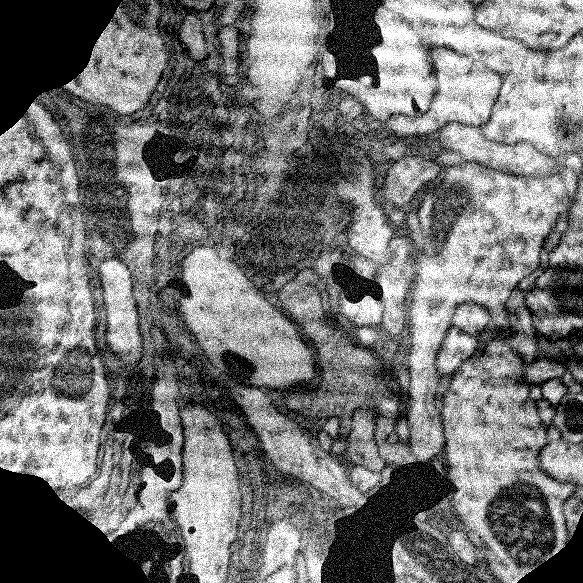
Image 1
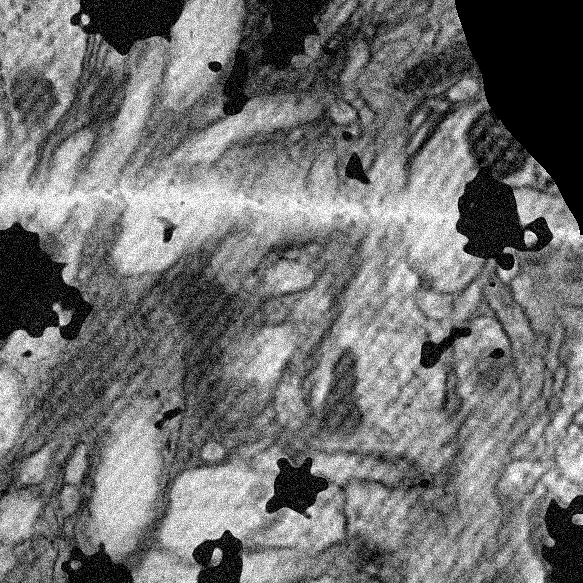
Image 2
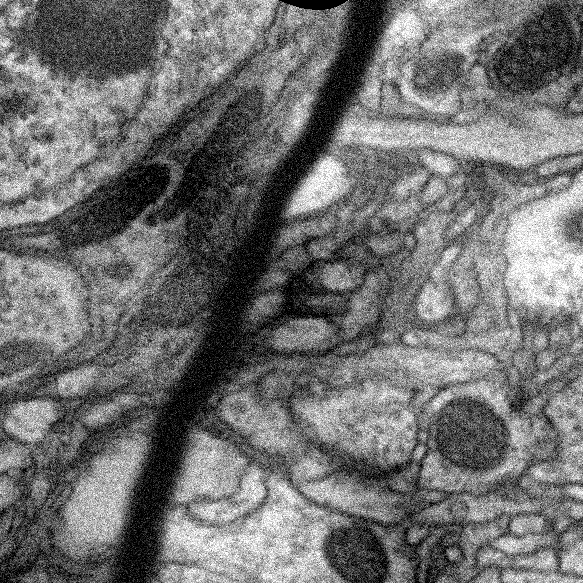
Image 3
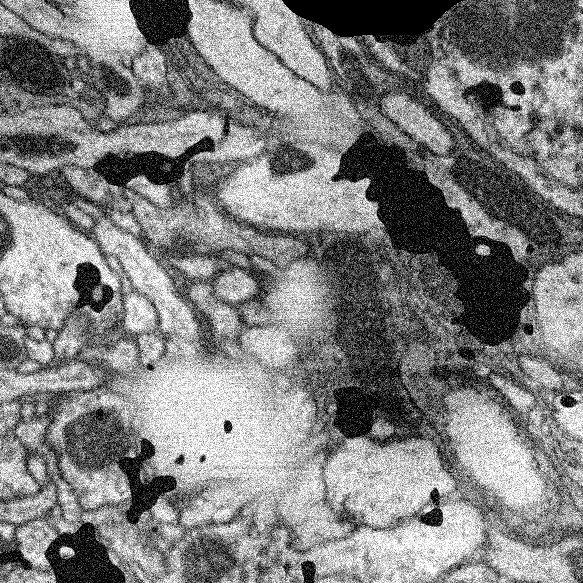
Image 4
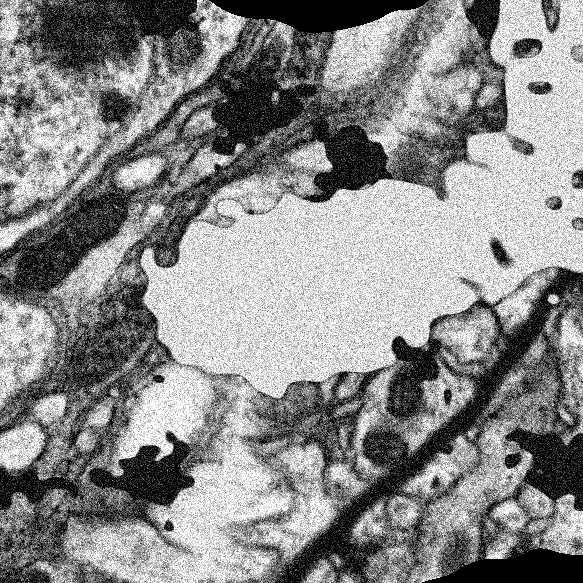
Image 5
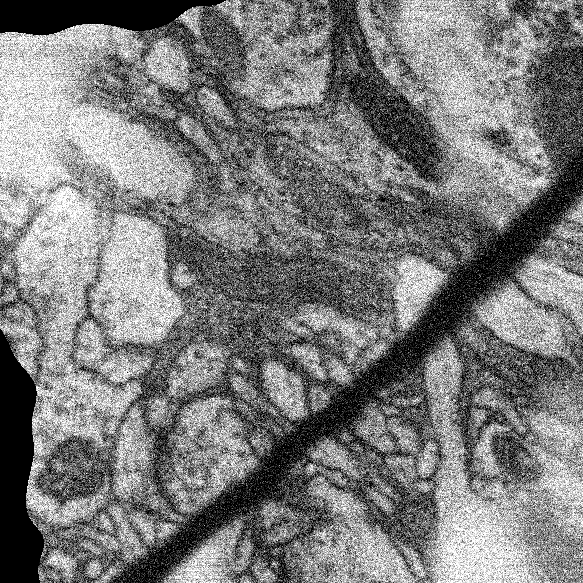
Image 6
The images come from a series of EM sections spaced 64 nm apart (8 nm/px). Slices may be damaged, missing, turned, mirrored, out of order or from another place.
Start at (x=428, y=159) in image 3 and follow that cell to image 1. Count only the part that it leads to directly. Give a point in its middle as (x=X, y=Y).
(x=367, y=480)

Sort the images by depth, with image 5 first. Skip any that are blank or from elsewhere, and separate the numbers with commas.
5, 2, 1, 4, 6, 3

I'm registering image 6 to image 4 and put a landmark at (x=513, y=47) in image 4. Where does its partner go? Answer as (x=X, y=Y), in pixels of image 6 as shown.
(x=555, y=107)

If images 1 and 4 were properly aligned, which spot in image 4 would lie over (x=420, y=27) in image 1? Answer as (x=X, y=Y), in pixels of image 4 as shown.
(x=385, y=533)

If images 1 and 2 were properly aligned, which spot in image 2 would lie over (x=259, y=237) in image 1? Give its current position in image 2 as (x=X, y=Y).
(x=177, y=301)

